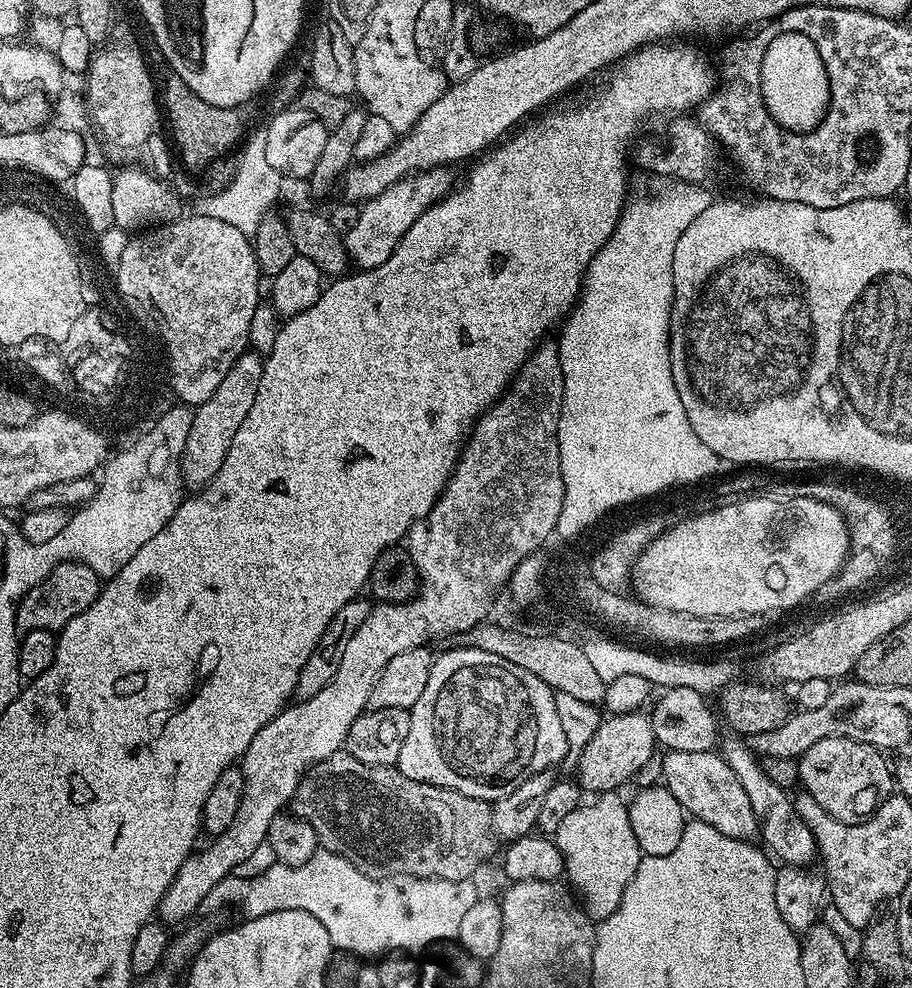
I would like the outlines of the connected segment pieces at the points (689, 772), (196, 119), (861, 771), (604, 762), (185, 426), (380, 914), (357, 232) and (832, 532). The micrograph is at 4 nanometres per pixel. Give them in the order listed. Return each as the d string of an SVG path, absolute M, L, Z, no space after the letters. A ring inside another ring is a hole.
M673 752L663 753L662 784L663 787L678 798L685 813L693 820L706 822L706 826L714 826L718 834L726 834L726 838L755 841L758 836L754 810L750 810L750 797L742 790L742 782L734 770L724 761L723 755L710 752Z
M167 66L161 68L160 73L158 71L155 73L154 79L158 85L158 96L162 101L163 115L172 113L176 137L180 140L185 160L188 160L192 170L200 172L204 166L208 166L208 161L213 161L214 158L223 160L227 152L233 151L245 139L246 133L249 131L248 123L256 116L255 103L239 104L233 108L214 106L210 102L200 103L185 88L185 83L182 82L182 78L177 72L173 72Z
M846 737L823 738L814 746L801 754L798 763L800 769L799 783L803 791L808 792L835 820L841 820L847 824L860 824L867 820L875 812L883 800L887 800L894 788L893 769L884 761L885 753L881 749L869 744L861 744L858 741Z
M640 710L609 715L601 719L594 736L581 751L580 762L574 768L575 779L585 793L603 794L623 789L623 784L631 776L632 779L637 777L642 768L654 760L652 751L657 751L657 748L651 715Z
M177 406L160 421L159 428L144 437L144 440L136 444L131 452L119 450L113 460L111 457L103 465L104 481L102 479L99 481L95 496L71 513L68 524L62 526L62 531L55 538L50 538L46 546L40 545L40 574L46 574L50 566L57 568L59 564L74 560L90 566L94 574L102 578L110 578L118 574L118 570L122 570L122 566L126 566L126 562L130 562L130 558L134 558L134 554L138 554L138 550L142 550L142 546L146 546L146 542L150 542L150 538L154 538L154 534L158 534L158 530L162 530L162 526L170 522L182 499L180 459L184 453L186 438L190 434L192 414L191 407Z
M318 848L302 866L290 867L288 864L277 862L262 875L250 879L228 876L222 882L218 882L214 890L210 890L210 894L206 894L199 911L216 912L227 904L240 904L241 910L245 912L243 915L251 918L262 914L274 914L274 910L306 910L306 914L314 914L314 918L318 918L318 922L326 926L326 934L330 934L333 949L355 952L360 958L379 958L386 952L402 951L416 954L419 953L419 948L431 949L441 942L455 941L458 926L462 926L462 917L470 911L470 906L474 906L478 898L476 882L471 877L452 880L423 879L421 876L412 875L370 879L344 856L325 848Z
M447 167L425 168L398 182L394 182L382 194L363 201L360 204L358 222L354 222L352 229L343 233L345 250L348 252L349 261L357 269L377 268L390 258L390 254L400 244L401 238L418 222L418 218L430 206L443 200L454 187L454 181Z
M755 497L753 500L742 502L740 505L722 506L712 512L689 515L670 529L661 534L659 538L646 546L644 553L638 557L636 566L632 571L630 584L636 587L635 595L647 604L654 607L662 607L666 610L681 611L682 614L700 616L743 616L754 615L758 612L769 614L779 608L796 608L804 599L815 597L819 587L824 582L830 582L840 572L844 560L848 556L849 536L847 522L842 514L832 505L815 501L814 498L798 498L796 501L788 501L782 504L768 504L765 497Z

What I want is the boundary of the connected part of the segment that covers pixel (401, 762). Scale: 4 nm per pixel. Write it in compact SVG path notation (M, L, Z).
M467 646L455 647L433 659L426 690L422 690L422 698L418 698L418 702L414 702L414 706L410 710L410 734L406 734L406 743L402 746L402 754L398 754L398 762L395 767L399 768L403 776L411 780L421 780L439 788L458 790L470 798L495 802L506 794L518 790L518 786L522 786L522 782L526 782L526 778L534 778L534 774L547 772L556 766L552 764L558 762L560 764L565 759L568 746L566 733L562 730L561 719L558 718L558 709L555 705L557 693L553 692L550 686L546 686L546 682L542 682L537 676L530 674L530 670L522 670L522 666L514 666L514 662L510 662L506 658L498 658L498 654L486 654L486 650Z

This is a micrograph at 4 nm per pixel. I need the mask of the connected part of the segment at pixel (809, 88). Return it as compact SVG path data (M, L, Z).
M780 30L774 34L774 44L768 50L768 115L782 120L794 128L806 128L806 124L814 124L820 116L824 96L826 96L826 80L822 68L818 66L816 52L808 40L800 36L786 36L792 30Z

